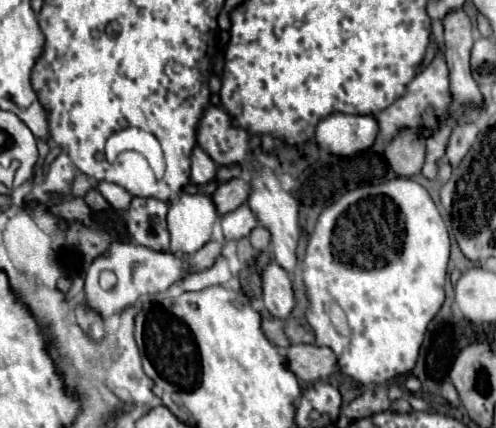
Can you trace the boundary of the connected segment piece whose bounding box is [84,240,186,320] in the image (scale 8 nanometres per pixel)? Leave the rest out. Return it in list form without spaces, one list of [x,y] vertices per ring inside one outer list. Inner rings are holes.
[[[128,240],[112,242],[110,248],[100,254],[88,268],[84,276],[84,304],[92,310],[96,310],[104,320],[134,306],[134,302],[142,294],[156,294],[156,292],[166,292],[174,282],[178,282],[186,272],[182,270],[182,262],[178,256],[172,256],[168,252],[154,252],[150,248],[138,246]],[[110,270],[116,274],[116,286],[112,290],[102,290],[98,284],[100,272]]]

